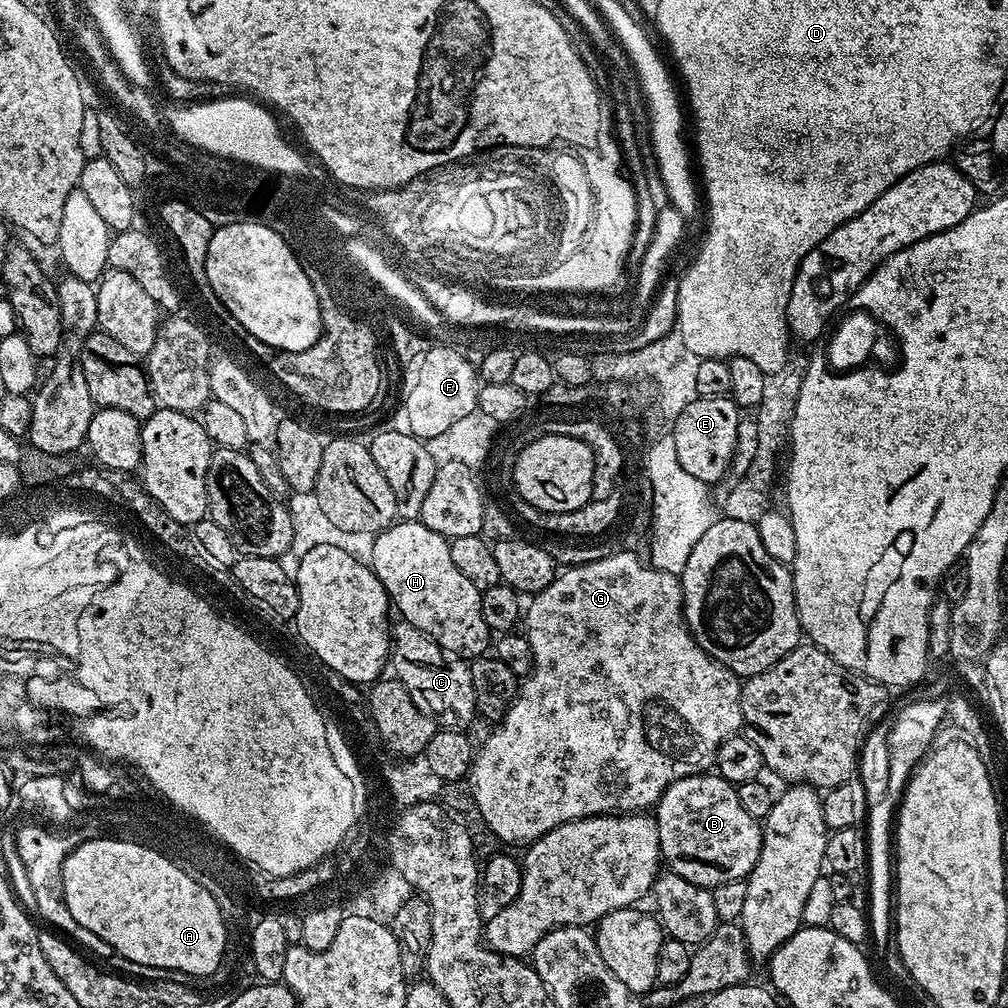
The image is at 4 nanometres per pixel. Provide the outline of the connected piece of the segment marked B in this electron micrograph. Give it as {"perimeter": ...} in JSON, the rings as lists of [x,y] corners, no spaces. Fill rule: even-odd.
{"perimeter":[[[701,774],[678,778],[662,794],[656,803],[654,815],[660,839],[660,855],[663,863],[686,882],[694,882],[703,888],[717,888],[719,884],[747,878],[758,862],[764,834],[761,821],[746,814],[742,802],[738,802],[737,785],[724,780],[719,774]]]}

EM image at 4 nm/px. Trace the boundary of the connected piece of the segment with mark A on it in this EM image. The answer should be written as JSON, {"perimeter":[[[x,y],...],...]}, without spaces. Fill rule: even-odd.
{"perimeter":[[[100,836],[92,840],[81,839],[79,846],[64,859],[60,887],[70,914],[74,914],[74,922],[78,922],[78,926],[86,926],[90,934],[98,934],[115,955],[130,958],[130,962],[182,970],[196,976],[212,972],[212,968],[216,968],[216,960],[220,960],[224,928],[220,928],[216,904],[212,904],[212,900],[208,900],[208,896],[204,896],[188,876],[180,876],[168,860],[160,860],[160,856],[152,856],[152,852],[136,848],[136,844],[116,844]]]}

